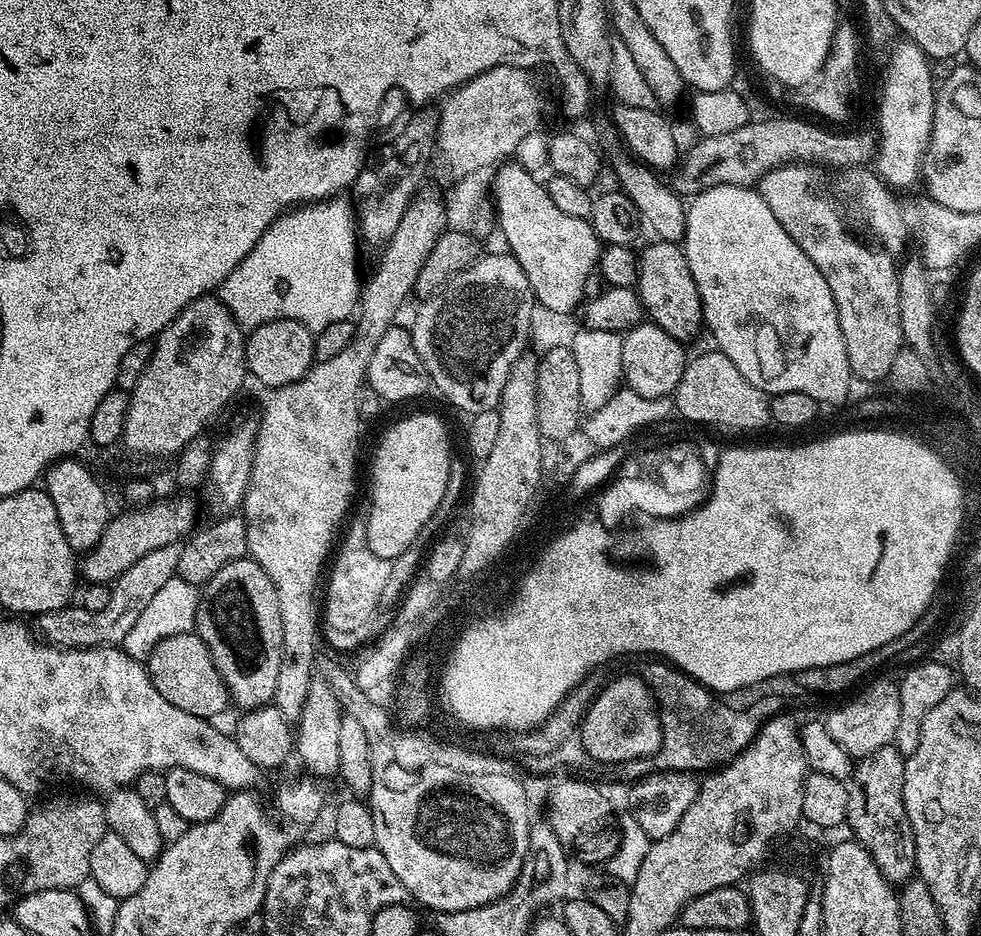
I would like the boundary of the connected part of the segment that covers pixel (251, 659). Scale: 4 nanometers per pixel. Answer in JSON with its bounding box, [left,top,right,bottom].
[194,558,282,710]

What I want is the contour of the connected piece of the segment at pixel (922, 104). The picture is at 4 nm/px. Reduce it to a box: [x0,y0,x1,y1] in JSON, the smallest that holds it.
[874,38,936,190]

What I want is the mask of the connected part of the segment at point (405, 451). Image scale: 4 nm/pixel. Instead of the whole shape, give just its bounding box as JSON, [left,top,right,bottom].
[366,412,453,561]

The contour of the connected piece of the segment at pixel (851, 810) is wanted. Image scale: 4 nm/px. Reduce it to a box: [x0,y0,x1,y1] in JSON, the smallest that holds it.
[847,744,916,886]

